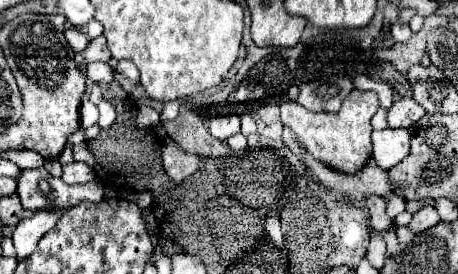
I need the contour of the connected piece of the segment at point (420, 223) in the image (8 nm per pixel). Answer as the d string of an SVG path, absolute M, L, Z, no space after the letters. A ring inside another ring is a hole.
M424 206L422 210L418 210L418 212L414 214L414 218L412 218L412 222L408 224L408 228L410 228L412 232L424 232L424 230L432 228L432 226L438 224L438 222L440 222L440 216L438 216L436 208Z

